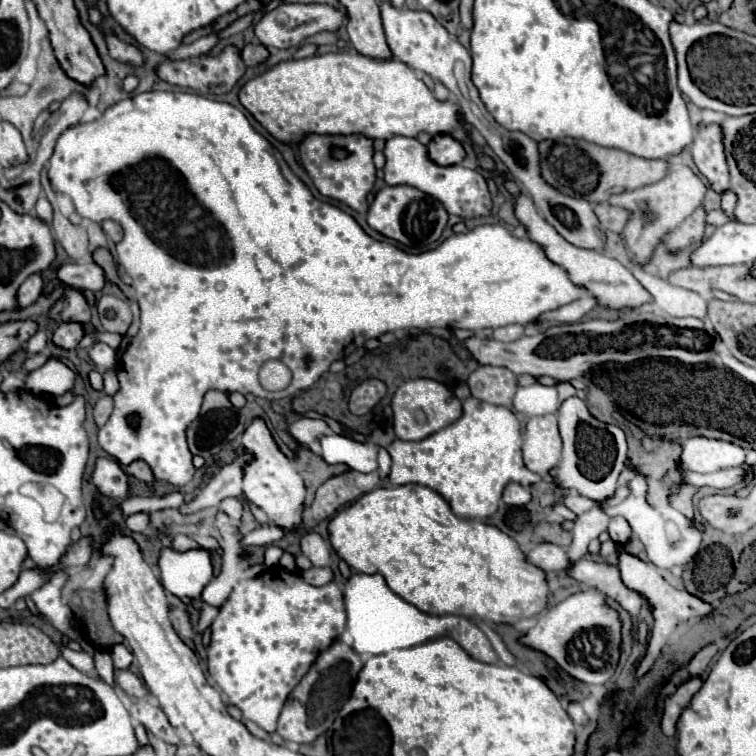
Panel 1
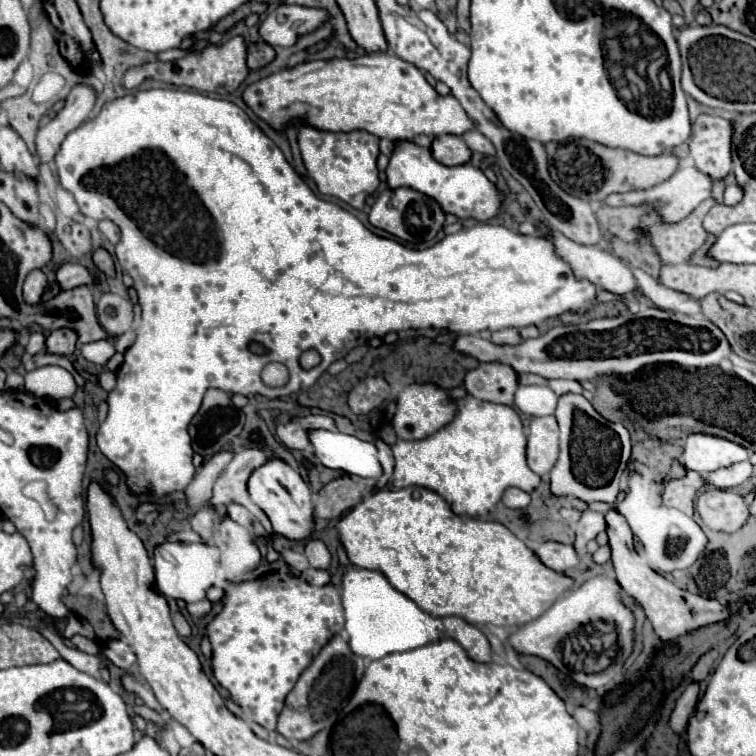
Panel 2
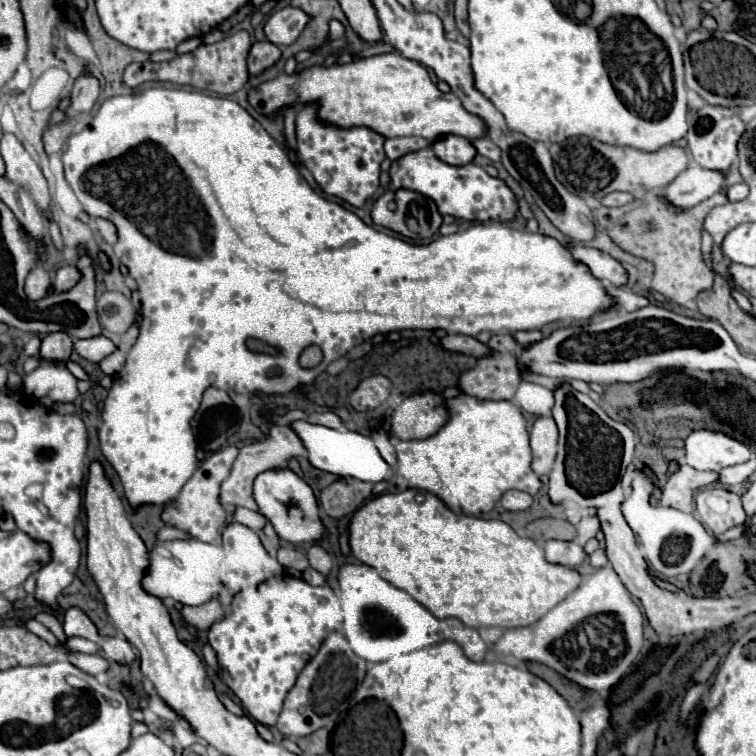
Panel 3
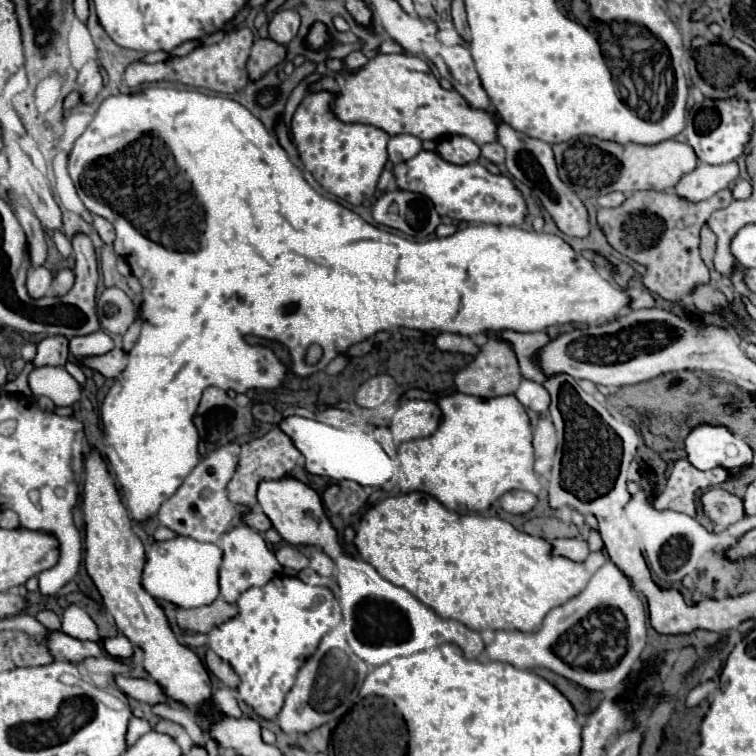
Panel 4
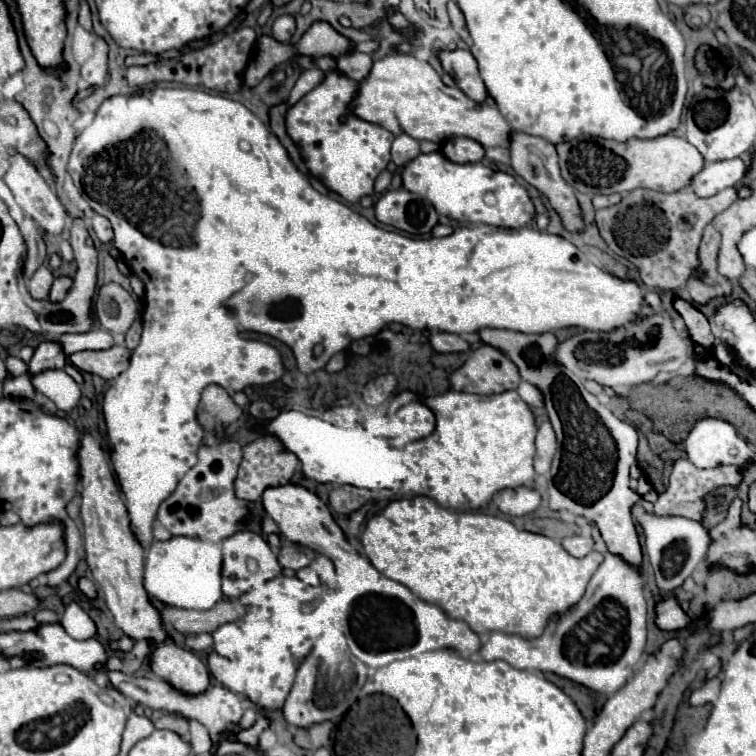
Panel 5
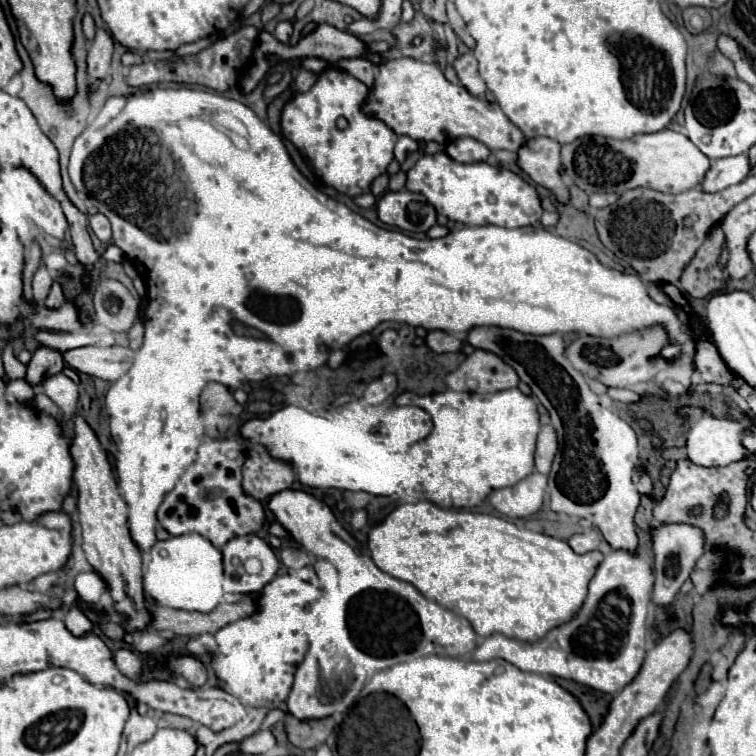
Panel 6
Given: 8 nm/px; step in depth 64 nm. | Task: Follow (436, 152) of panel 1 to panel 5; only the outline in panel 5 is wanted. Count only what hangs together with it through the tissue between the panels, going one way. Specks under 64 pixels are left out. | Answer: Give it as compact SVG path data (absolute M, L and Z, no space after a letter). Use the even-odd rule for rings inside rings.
M450 138L448 142L442 144L442 154L452 162L466 164L466 162L480 162L486 150L472 138Z

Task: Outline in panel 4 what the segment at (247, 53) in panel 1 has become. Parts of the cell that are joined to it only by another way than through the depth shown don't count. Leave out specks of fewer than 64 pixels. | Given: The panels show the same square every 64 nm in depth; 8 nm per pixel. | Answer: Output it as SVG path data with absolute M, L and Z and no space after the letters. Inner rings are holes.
M260 38L254 42L248 58L248 76L250 80L262 78L268 70L280 64L286 58L286 46L276 44L270 38Z

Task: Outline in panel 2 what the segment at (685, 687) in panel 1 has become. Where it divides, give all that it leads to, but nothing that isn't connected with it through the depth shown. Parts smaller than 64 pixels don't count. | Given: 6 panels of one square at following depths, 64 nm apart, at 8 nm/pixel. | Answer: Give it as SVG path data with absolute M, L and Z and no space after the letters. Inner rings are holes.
M694 682L694 684L690 684L690 686L686 688L686 692L678 698L676 708L674 708L672 716L670 716L670 728L672 728L674 732L684 732L684 730L686 730L686 722L688 722L690 714L694 712L698 698L700 698L700 684Z

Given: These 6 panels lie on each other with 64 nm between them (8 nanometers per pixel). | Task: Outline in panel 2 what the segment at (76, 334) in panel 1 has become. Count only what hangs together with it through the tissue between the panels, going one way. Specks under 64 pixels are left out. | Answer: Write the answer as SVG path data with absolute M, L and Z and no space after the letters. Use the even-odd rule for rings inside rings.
M70 328L54 330L46 336L46 352L50 354L60 354L60 356L70 356L76 348L76 332Z

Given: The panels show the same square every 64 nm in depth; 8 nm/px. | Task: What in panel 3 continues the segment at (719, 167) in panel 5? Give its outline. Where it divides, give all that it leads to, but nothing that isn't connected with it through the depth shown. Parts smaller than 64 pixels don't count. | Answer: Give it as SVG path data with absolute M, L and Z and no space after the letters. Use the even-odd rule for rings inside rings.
M692 164L668 186L668 200L680 210L692 208L716 194L724 186L724 178L726 172L706 170L698 164Z

